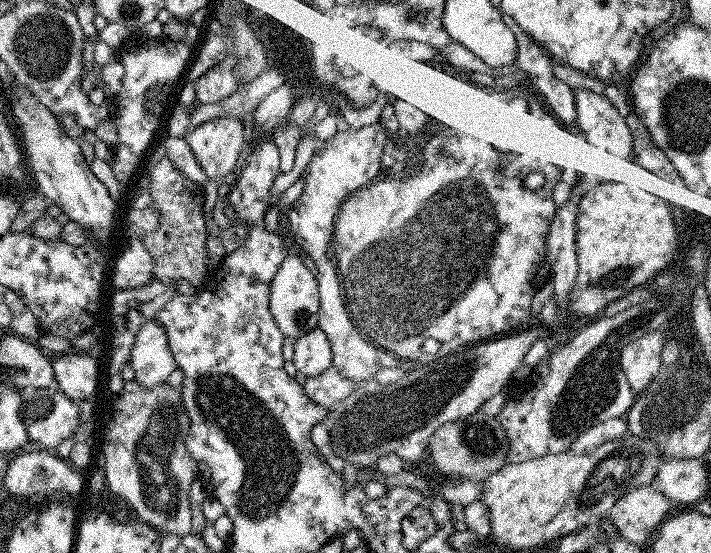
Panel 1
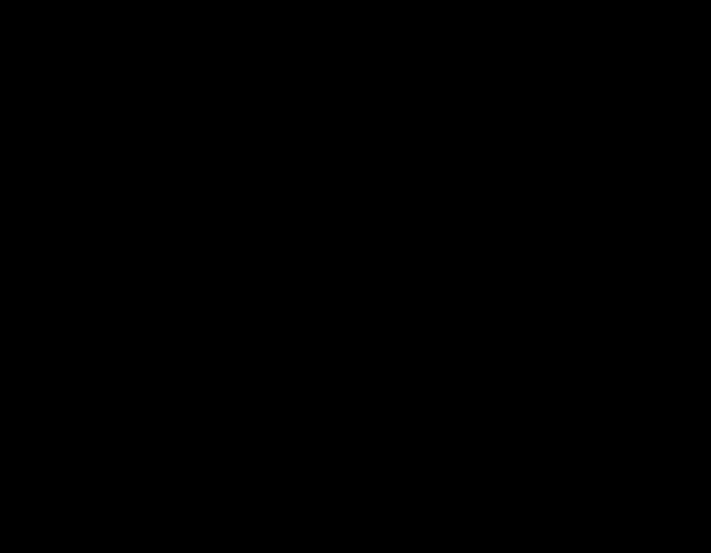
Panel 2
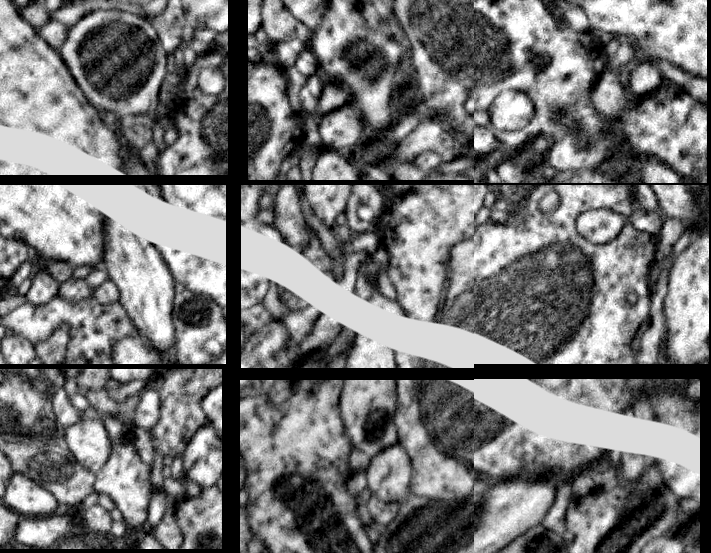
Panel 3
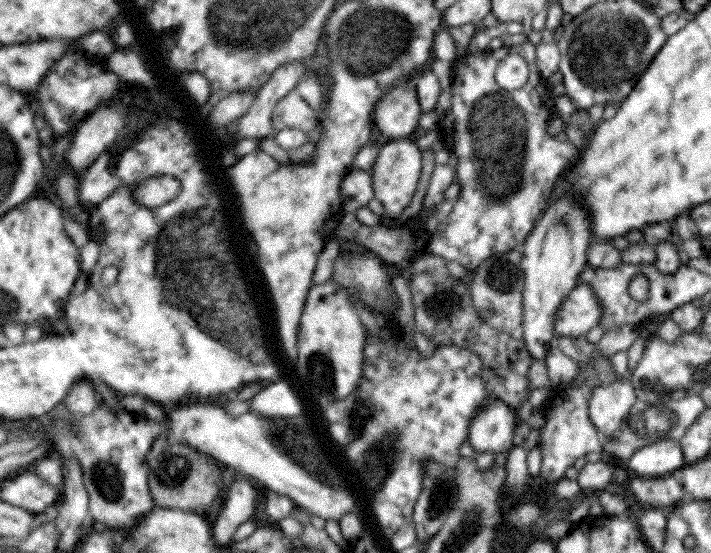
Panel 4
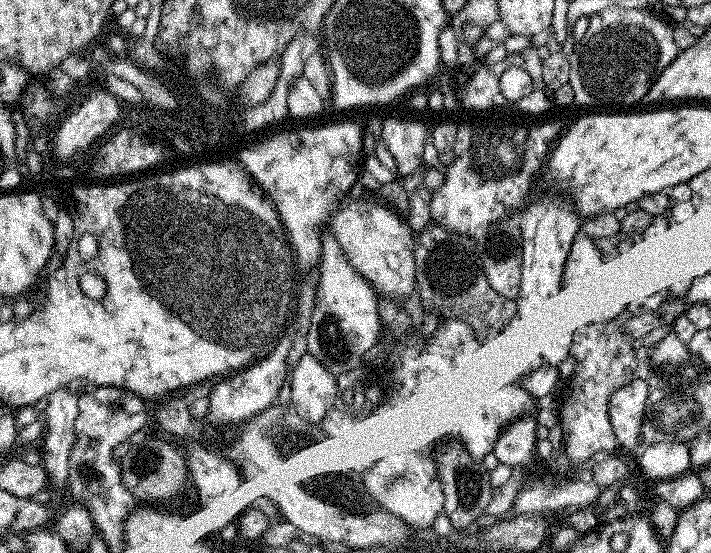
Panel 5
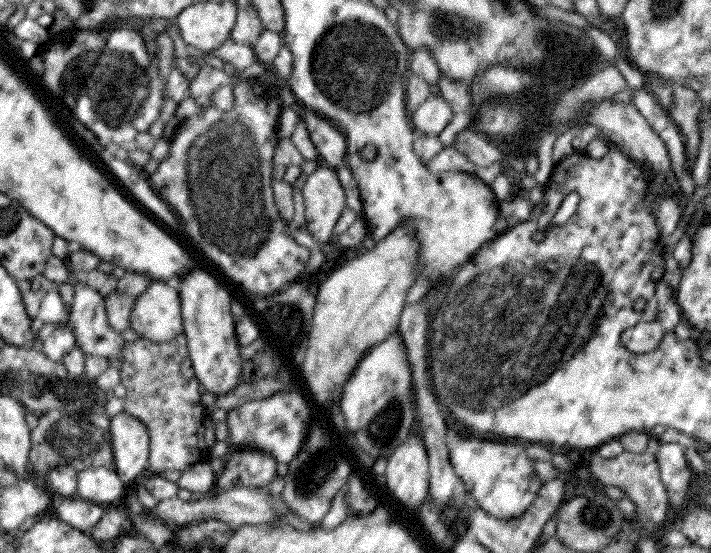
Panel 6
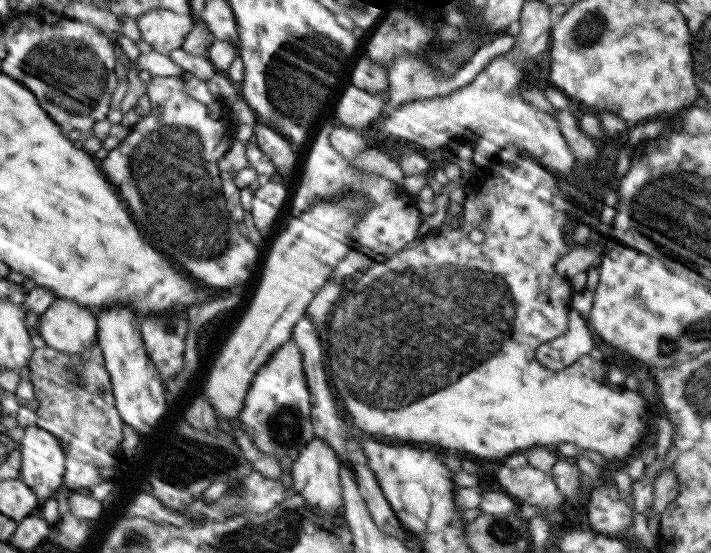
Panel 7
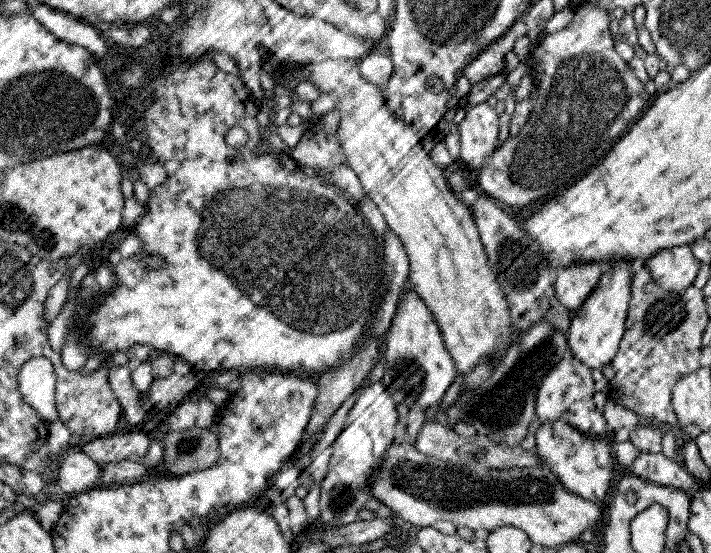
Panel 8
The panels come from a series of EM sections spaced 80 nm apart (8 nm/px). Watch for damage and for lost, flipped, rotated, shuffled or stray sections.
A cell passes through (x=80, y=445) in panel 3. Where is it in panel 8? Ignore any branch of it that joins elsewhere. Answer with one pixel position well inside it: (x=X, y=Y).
(x=692, y=400)

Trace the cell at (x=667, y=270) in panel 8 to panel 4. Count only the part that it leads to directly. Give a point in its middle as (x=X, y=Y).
(x=578, y=315)

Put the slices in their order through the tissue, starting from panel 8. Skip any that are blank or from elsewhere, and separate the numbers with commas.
8, 7, 6, 5, 4, 3, 1

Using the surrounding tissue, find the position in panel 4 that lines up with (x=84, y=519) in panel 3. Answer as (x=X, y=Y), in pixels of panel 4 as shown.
(x=605, y=475)

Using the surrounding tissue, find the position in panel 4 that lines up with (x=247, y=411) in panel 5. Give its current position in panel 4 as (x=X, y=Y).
(x=281, y=424)

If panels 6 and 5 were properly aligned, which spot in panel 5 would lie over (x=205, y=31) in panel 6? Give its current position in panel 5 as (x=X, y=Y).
(x=531, y=13)

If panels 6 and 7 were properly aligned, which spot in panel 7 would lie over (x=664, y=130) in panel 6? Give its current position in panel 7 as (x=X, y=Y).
(x=582, y=149)

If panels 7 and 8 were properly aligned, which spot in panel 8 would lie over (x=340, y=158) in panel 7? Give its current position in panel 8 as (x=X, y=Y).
(x=381, y=90)

